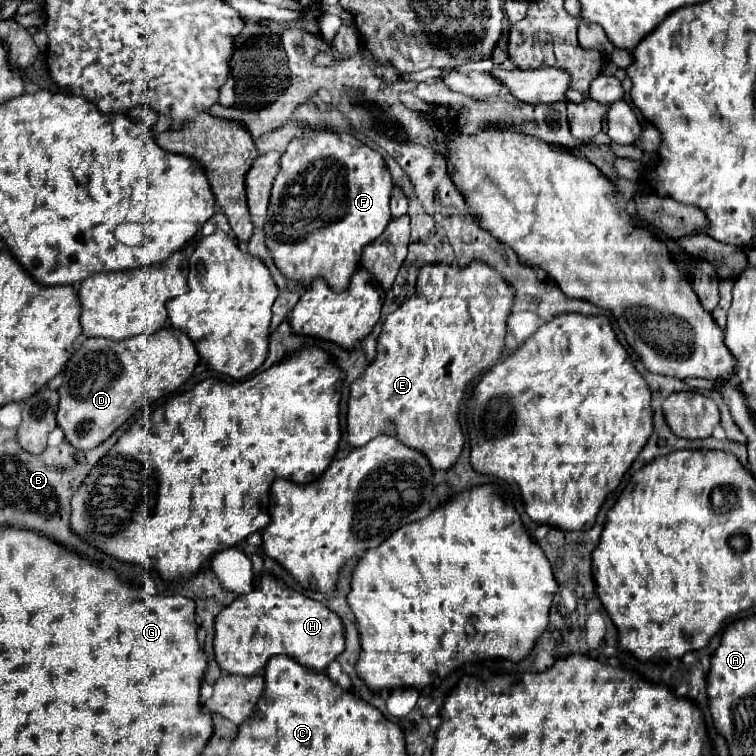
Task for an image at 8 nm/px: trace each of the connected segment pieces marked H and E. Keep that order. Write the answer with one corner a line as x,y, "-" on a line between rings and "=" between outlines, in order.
263,575
251,593
239,595
231,605
227,605
215,617
213,647
215,647
217,665
231,675
245,675
245,677
257,675
265,667
269,657
279,653
289,655
291,659
295,659
297,663
301,663
311,671
323,673
327,665
345,649
345,637
339,617
333,611
329,611
323,603
317,603
293,589
287,589
281,581
277,581
271,575
=
441,263
441,265
425,265
425,267
421,267
419,277
417,277
417,291
415,291
415,295
409,297
397,311
393,311
391,315
387,315
387,319
383,321
381,333
377,337
377,357
375,357
375,361
367,367
367,371
359,379
355,379
351,383
349,401
347,401
347,443
349,443
349,447
351,449
361,447
361,445
369,443
371,439
375,439
377,435
391,435
391,437
399,439
403,445
407,445
407,447
423,453
423,457
429,461
429,465
431,465
433,471
447,471
451,465
455,465
455,461
459,459
459,453
463,449
463,433
461,433
461,427
459,427
459,421
457,421
459,403
463,399
465,389
469,385
473,385
487,369
491,369
499,361
501,351
505,347
507,317
509,317
511,305
513,305
513,289
489,265
471,263
469,267
461,269
457,265
443,265

